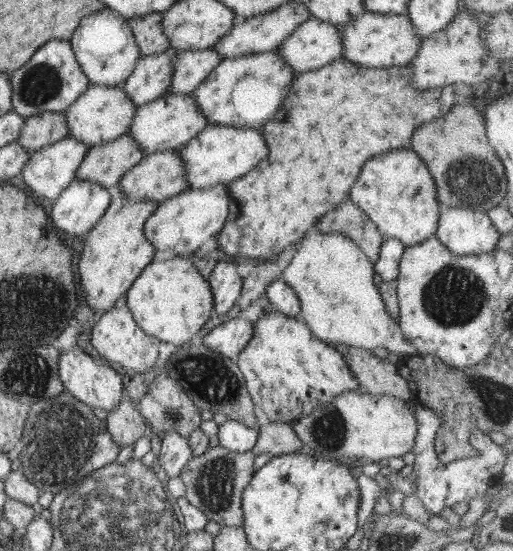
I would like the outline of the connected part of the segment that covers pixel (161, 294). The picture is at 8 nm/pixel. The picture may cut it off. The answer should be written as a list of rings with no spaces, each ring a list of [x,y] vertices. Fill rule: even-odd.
[[[180,255],[164,263],[151,262],[127,291],[126,308],[148,335],[166,343],[183,346],[196,338],[208,319],[215,318],[209,282],[190,261]]]

